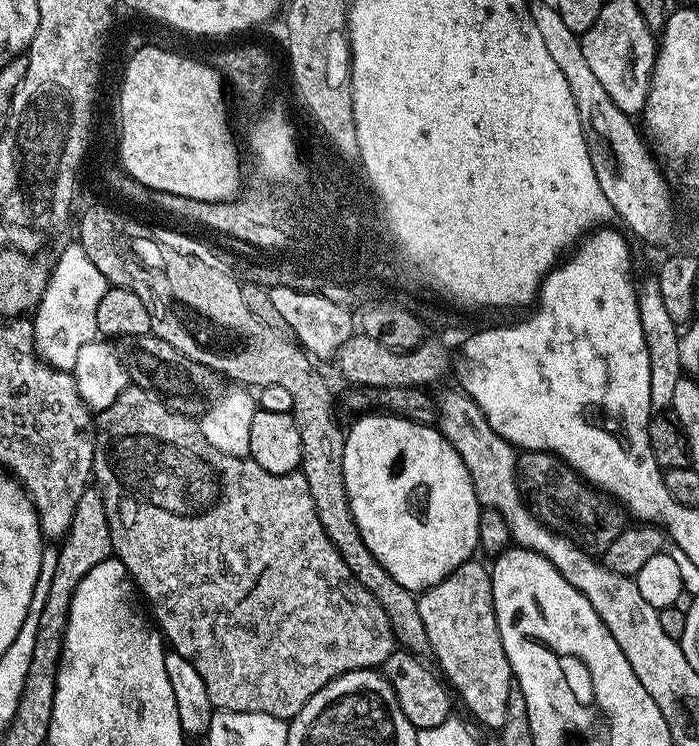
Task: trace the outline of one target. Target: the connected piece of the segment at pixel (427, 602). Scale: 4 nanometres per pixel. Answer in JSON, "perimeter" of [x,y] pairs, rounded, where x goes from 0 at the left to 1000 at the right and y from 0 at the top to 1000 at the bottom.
{"perimeter":[[[681,748],[667,752],[632,780],[599,795],[598,808],[604,839],[609,839],[612,867],[617,878],[624,878],[622,889],[634,910],[651,924],[655,933],[658,926],[665,946],[675,953],[684,969],[714,979],[718,968],[724,968],[724,946],[730,941],[735,908],[724,871],[718,871],[718,850],[712,850],[704,769],[684,752]]]}

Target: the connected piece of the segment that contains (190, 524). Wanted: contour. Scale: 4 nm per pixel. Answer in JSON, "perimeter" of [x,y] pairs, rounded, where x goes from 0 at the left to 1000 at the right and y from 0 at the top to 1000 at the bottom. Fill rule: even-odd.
{"perimeter":[[[185,513],[183,520],[175,523],[175,528],[169,528],[155,548],[142,554],[134,563],[137,602],[132,615],[132,637],[152,678],[165,749],[177,755],[199,798],[212,803],[217,814],[216,830],[243,865],[245,873],[260,877],[260,882],[266,882],[272,893],[283,898],[285,908],[295,917],[295,930],[300,930],[305,950],[386,957],[399,965],[416,966],[419,960],[429,956],[432,946],[438,946],[438,941],[443,941],[443,936],[449,936],[449,930],[455,930],[455,925],[461,925],[461,920],[474,912],[506,898],[542,897],[558,875],[568,873],[567,851],[558,839],[558,828],[535,796],[504,772],[501,759],[478,727],[472,727],[461,700],[455,697],[455,684],[449,684],[449,666],[443,662],[443,650],[433,633],[425,630],[415,635],[386,635],[359,614],[318,609],[318,603],[295,592],[295,582],[289,582],[279,562],[273,563],[233,540],[239,542],[225,527]]]}

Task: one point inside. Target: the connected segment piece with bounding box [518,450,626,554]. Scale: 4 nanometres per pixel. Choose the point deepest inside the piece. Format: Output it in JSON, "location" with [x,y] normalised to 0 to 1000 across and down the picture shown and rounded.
{"location":[803,669]}

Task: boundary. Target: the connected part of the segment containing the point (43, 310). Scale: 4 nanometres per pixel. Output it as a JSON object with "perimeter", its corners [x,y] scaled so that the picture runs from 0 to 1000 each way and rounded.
{"perimeter":[[[103,324],[99,332],[87,335],[80,355],[73,355],[69,381],[44,425],[52,471],[76,493],[102,496],[112,483],[112,469],[139,454],[140,405],[146,405],[146,394],[156,385],[155,374],[129,351],[129,340],[123,340],[114,326]]]}

